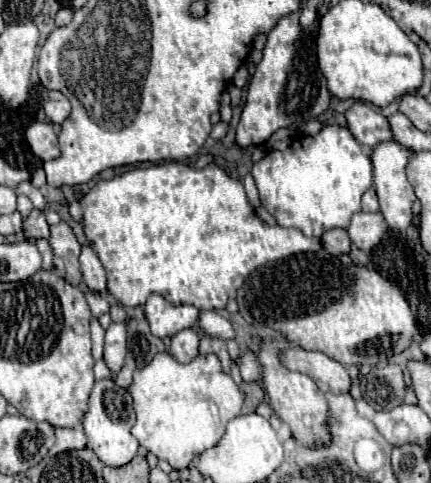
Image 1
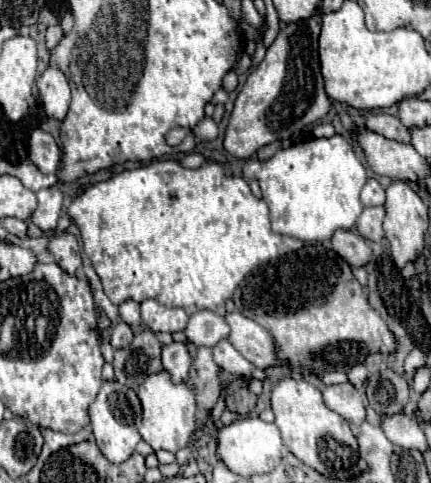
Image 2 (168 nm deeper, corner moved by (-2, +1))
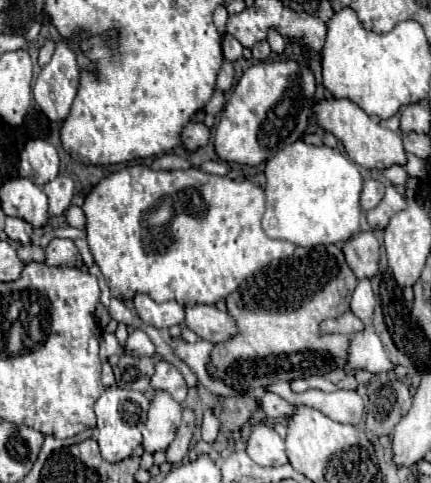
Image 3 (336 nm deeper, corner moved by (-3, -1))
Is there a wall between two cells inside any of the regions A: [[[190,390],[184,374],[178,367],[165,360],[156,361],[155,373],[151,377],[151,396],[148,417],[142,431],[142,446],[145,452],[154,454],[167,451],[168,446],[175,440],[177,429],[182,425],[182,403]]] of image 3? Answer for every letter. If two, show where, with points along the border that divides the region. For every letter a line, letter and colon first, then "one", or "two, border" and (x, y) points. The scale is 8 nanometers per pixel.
A: two, border (152, 392), (156, 389), (164, 389), (181, 403)

